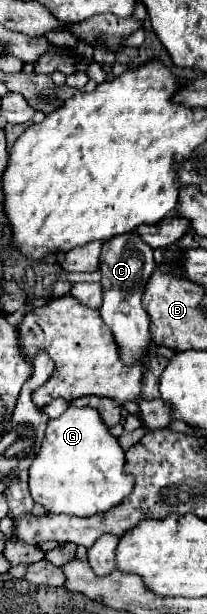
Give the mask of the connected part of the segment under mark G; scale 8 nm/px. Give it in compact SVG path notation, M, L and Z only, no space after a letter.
M67 408L65 414L57 420L49 420L41 450L35 454L29 468L29 490L35 504L41 504L47 514L69 514L69 516L95 516L107 512L121 504L121 500L131 494L133 482L131 476L123 472L125 452L119 442L109 434L107 426L95 410L91 408Z

